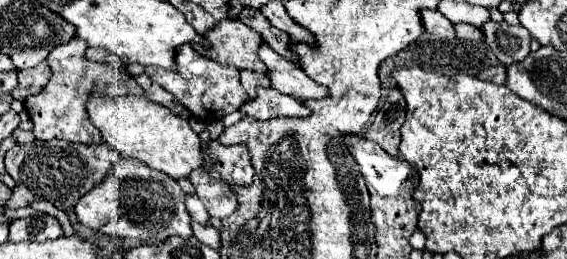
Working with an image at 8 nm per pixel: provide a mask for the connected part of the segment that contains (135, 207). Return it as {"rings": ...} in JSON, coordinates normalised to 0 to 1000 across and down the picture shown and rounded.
{"rings":[[[215,610],[198,649],[198,664],[162,726],[162,741],[141,764],[141,780],[131,795],[131,819],[141,865],[176,903],[194,903],[208,919],[243,919],[254,934],[289,934],[300,911],[339,911],[339,842],[325,795],[325,757],[328,749],[307,687],[265,656],[250,625],[240,625],[240,610]]]}

